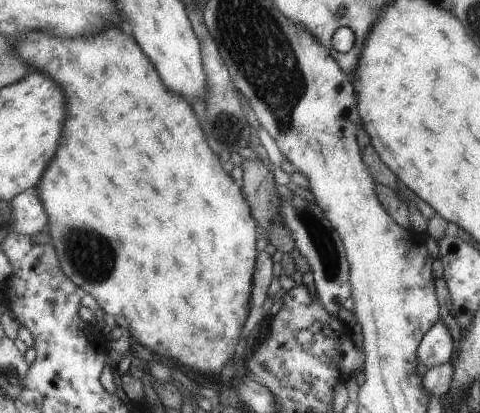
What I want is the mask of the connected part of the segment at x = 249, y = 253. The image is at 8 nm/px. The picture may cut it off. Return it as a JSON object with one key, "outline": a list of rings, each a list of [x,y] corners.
{"outline":[[[111,27],[111,29],[107,29],[107,33],[103,31],[103,33],[95,35],[95,37],[77,37],[77,39],[57,39],[57,37],[51,37],[51,35],[47,35],[47,33],[33,33],[33,35],[29,35],[27,39],[21,39],[19,51],[21,51],[21,55],[23,55],[27,61],[31,61],[35,67],[37,67],[37,59],[51,59],[51,61],[45,63],[41,69],[47,71],[49,75],[53,75],[57,81],[61,81],[61,85],[65,85],[65,91],[67,91],[67,95],[69,95],[69,119],[67,119],[67,131],[65,131],[65,133],[69,133],[69,135],[65,137],[65,141],[63,141],[63,145],[61,145],[59,157],[51,163],[51,167],[49,167],[45,175],[43,175],[40,184],[41,199],[43,199],[45,209],[47,209],[47,213],[49,213],[49,227],[51,227],[51,231],[53,231],[53,241],[55,241],[53,245],[58,249],[63,269],[65,269],[67,275],[71,277],[79,287],[82,287],[87,294],[91,294],[96,298],[96,301],[105,312],[115,315],[115,317],[119,319],[120,326],[131,329],[131,337],[133,337],[137,343],[143,345],[143,347],[149,349],[154,356],[172,366],[175,365],[179,367],[187,374],[194,376],[194,378],[204,379],[204,377],[195,377],[195,373],[199,373],[199,375],[219,375],[221,369],[233,359],[233,355],[235,355],[235,345],[237,345],[237,341],[239,341],[239,337],[241,337],[241,331],[243,331],[241,325],[245,325],[247,315],[249,315],[251,289],[253,289],[253,273],[255,273],[255,259],[257,259],[257,245],[255,245],[255,241],[257,241],[257,225],[255,225],[255,223],[258,221],[254,220],[250,202],[247,201],[246,195],[243,195],[241,187],[239,187],[239,185],[235,183],[235,179],[221,167],[219,157],[211,151],[212,146],[207,145],[208,138],[206,137],[206,133],[203,133],[204,129],[199,127],[199,121],[197,121],[193,109],[189,107],[187,99],[183,99],[183,97],[179,97],[179,95],[175,95],[175,93],[169,93],[169,91],[163,87],[159,75],[157,75],[155,69],[153,69],[153,63],[151,63],[151,61],[147,59],[147,55],[141,51],[141,47],[133,41],[133,37],[131,37],[129,33],[125,33],[123,29],[117,29],[117,27]]]}

